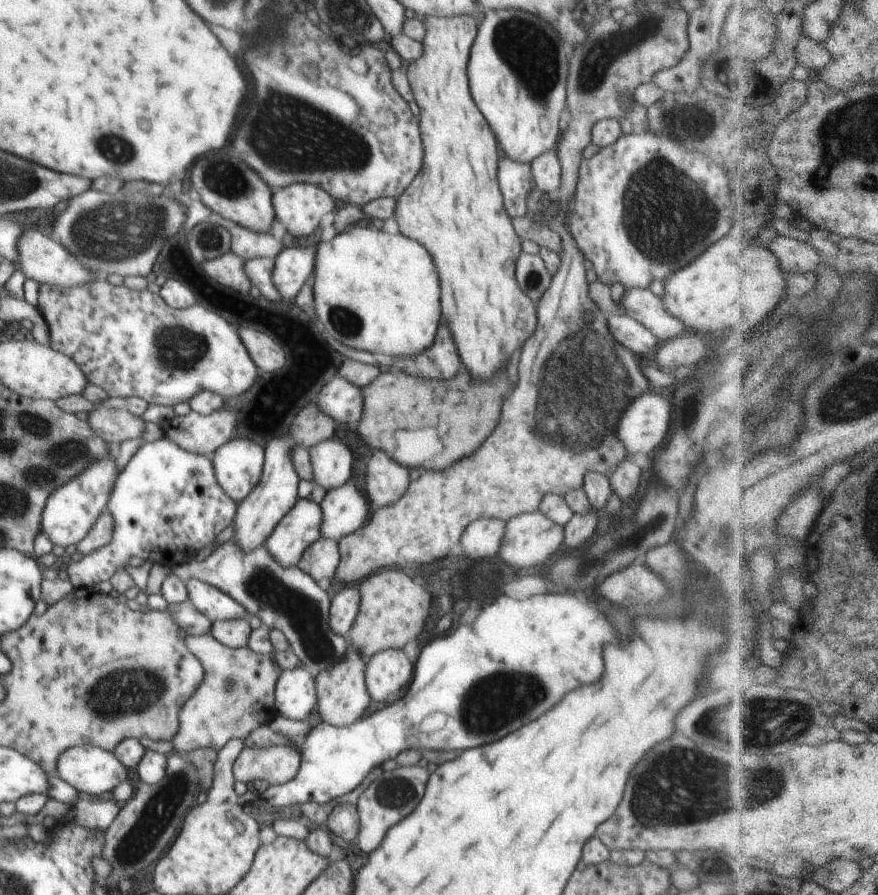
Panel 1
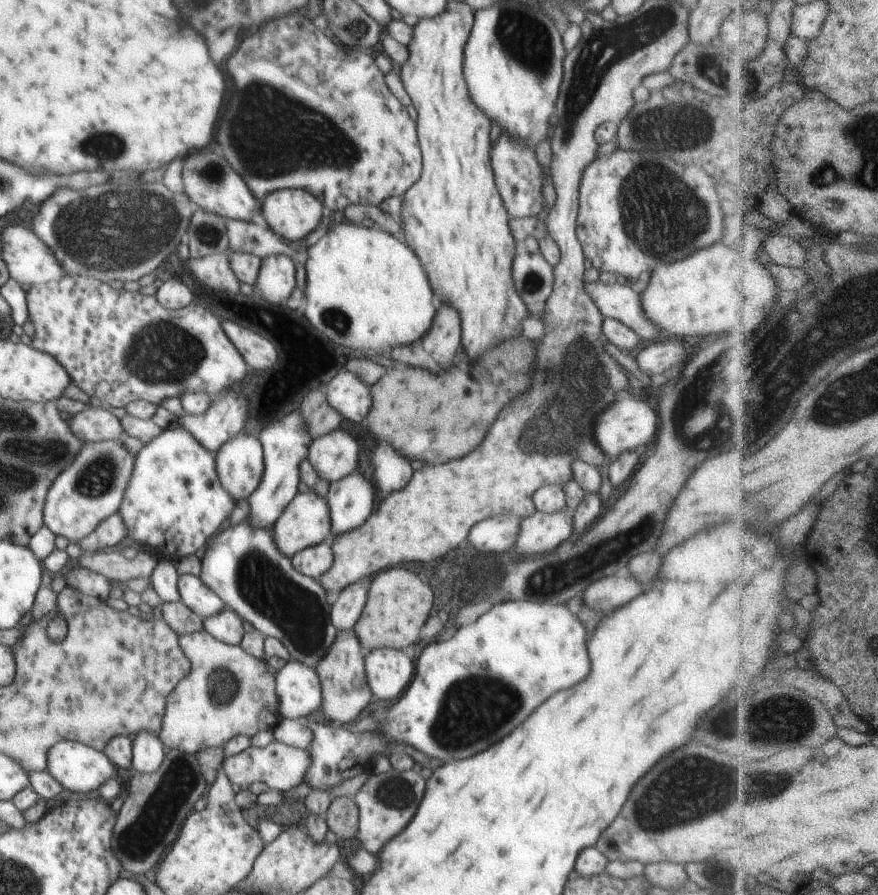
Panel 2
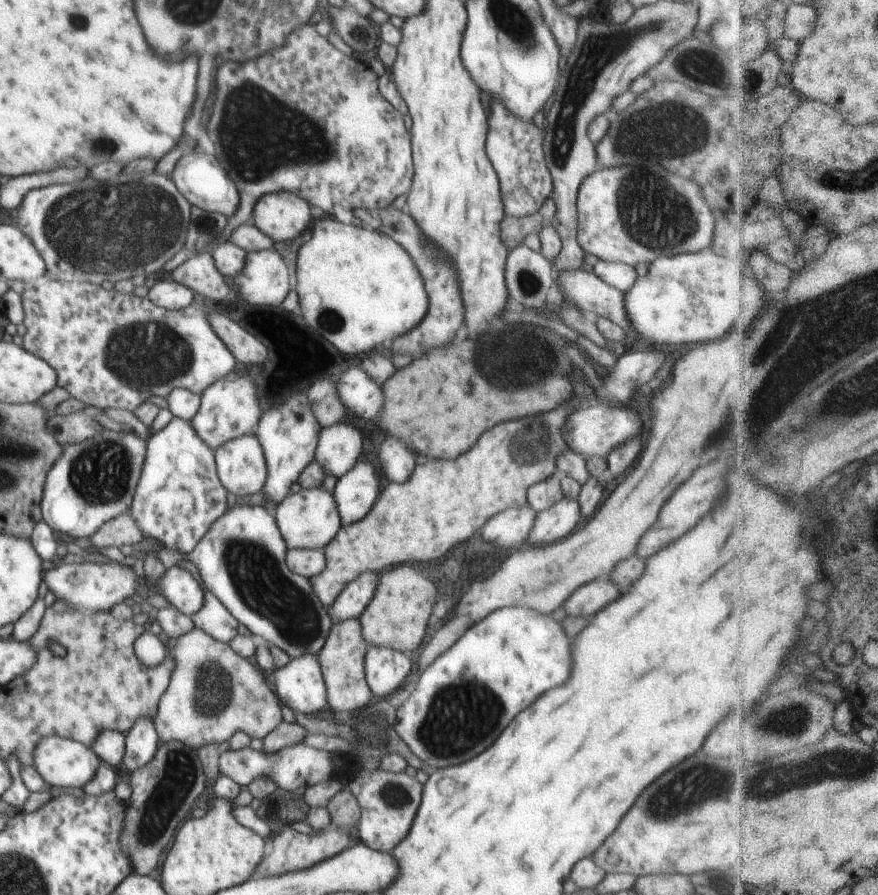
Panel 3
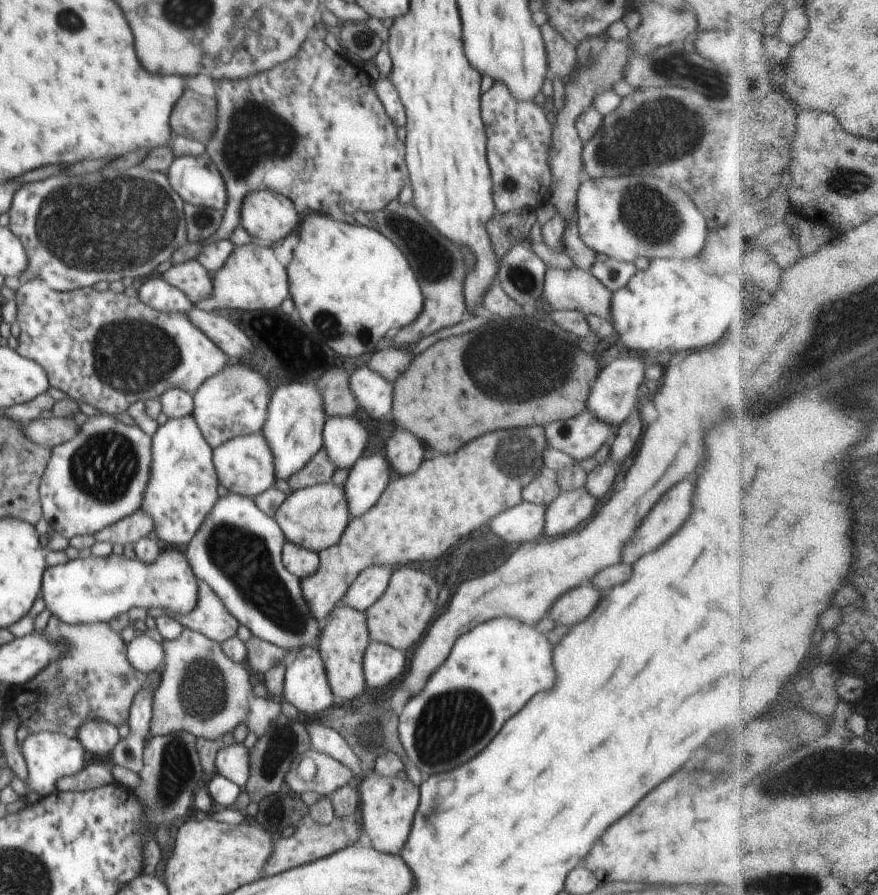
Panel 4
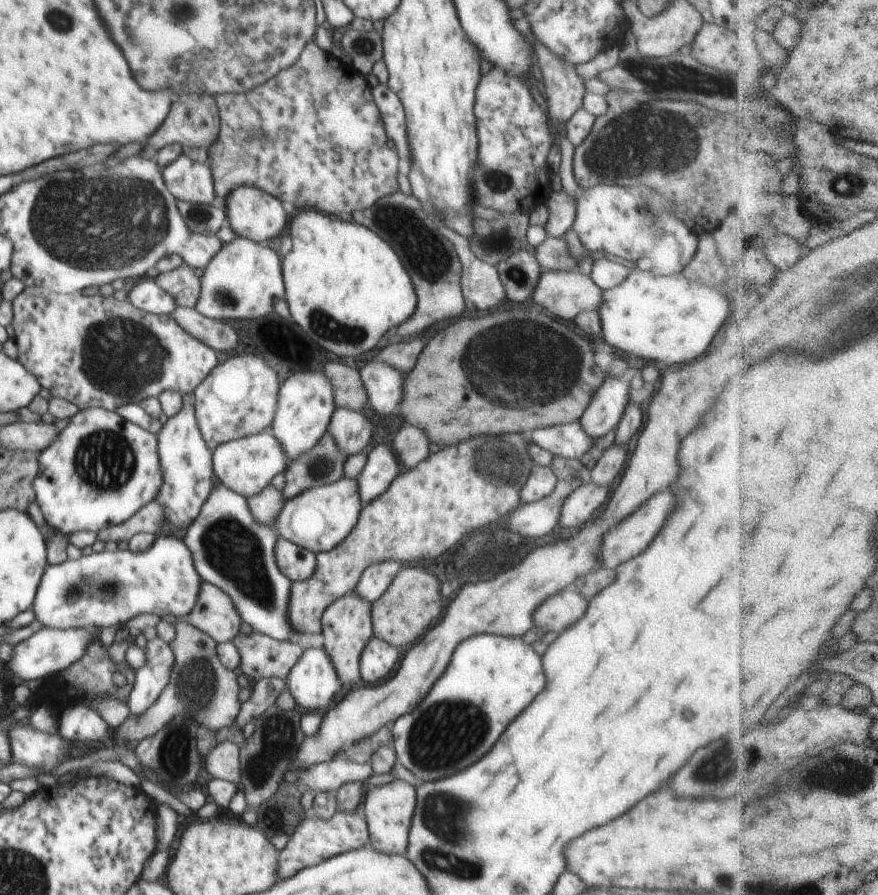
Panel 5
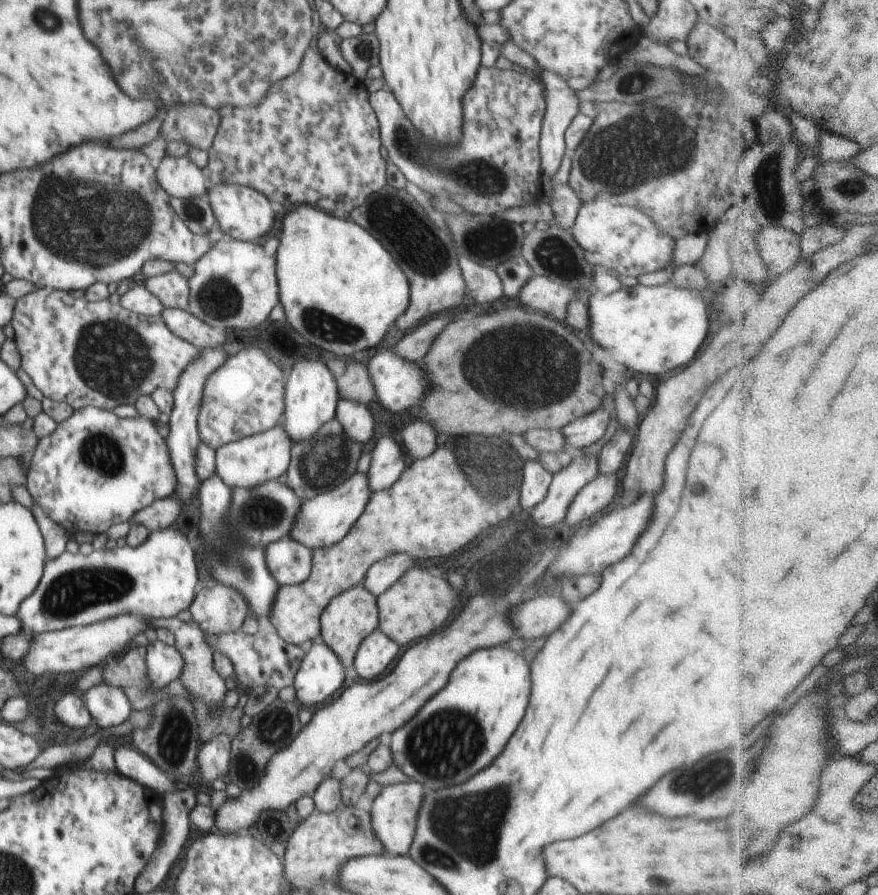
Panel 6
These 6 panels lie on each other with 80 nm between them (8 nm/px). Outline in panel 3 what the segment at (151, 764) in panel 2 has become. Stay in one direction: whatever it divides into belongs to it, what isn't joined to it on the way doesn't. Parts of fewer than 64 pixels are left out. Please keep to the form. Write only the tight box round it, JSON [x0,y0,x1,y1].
[121,717,159,773]

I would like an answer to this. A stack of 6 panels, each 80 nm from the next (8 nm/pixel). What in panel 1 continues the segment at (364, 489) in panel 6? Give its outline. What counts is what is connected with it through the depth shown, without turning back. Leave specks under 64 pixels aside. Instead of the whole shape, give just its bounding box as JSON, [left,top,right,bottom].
[265,498,323,566]

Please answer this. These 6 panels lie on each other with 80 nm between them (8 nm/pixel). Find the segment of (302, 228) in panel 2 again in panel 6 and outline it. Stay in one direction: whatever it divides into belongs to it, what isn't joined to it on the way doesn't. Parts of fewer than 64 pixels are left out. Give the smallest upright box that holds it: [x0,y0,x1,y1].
[205,183,275,242]

